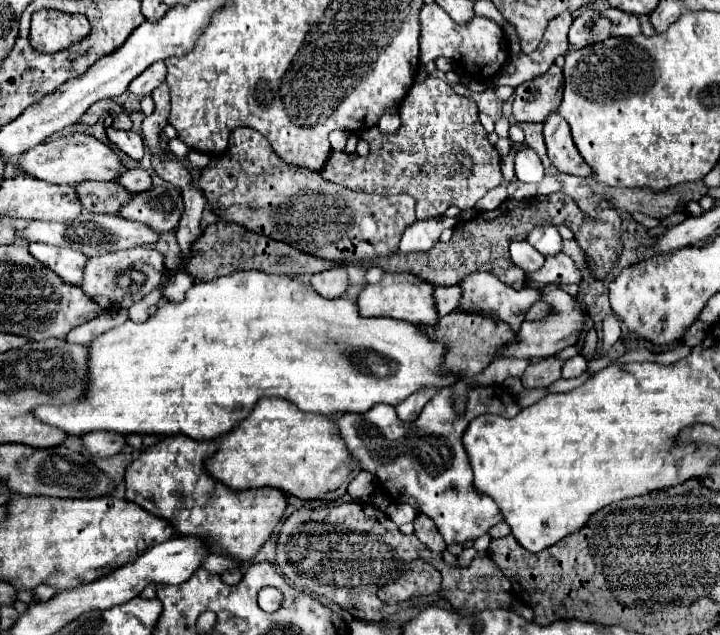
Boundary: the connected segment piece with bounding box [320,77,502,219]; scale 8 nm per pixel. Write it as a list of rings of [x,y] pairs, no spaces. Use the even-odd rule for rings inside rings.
[[[428,77],[424,83],[414,85],[408,91],[406,99],[400,103],[400,119],[402,119],[402,125],[396,131],[396,135],[380,135],[378,127],[370,127],[360,133],[360,137],[364,137],[370,143],[368,157],[332,151],[328,157],[328,163],[324,165],[324,169],[320,169],[320,175],[332,183],[350,187],[352,191],[378,193],[378,195],[408,193],[416,199],[418,219],[440,217],[452,205],[462,211],[472,209],[482,195],[486,195],[490,189],[500,185],[502,181],[500,155],[496,147],[490,143],[488,133],[484,131],[478,119],[476,103],[468,97],[460,97],[444,79]]]

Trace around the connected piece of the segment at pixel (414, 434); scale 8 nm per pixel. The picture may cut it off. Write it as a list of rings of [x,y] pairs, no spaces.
[[[492,385],[492,387],[474,387],[472,391],[468,391],[464,413],[456,411],[454,393],[440,391],[440,395],[434,395],[424,405],[420,417],[414,423],[402,423],[396,417],[394,407],[382,405],[382,403],[372,407],[368,413],[362,413],[362,415],[358,415],[358,413],[338,415],[336,423],[340,427],[342,439],[348,443],[348,449],[350,449],[352,457],[356,457],[360,461],[362,469],[374,473],[376,479],[380,481],[380,485],[386,489],[386,493],[394,501],[408,503],[416,511],[428,515],[436,523],[436,527],[442,533],[446,545],[450,545],[450,543],[466,543],[466,541],[472,541],[476,537],[482,537],[484,533],[488,533],[490,527],[504,521],[504,517],[500,515],[500,509],[496,507],[494,499],[488,499],[488,495],[480,495],[480,491],[476,491],[472,487],[472,467],[468,463],[468,453],[464,451],[464,443],[462,443],[462,435],[468,429],[468,423],[474,417],[484,415],[484,413],[514,417],[514,415],[518,415],[518,411],[520,411],[520,407],[518,407],[514,395],[508,389],[504,393],[500,389],[500,385]]]

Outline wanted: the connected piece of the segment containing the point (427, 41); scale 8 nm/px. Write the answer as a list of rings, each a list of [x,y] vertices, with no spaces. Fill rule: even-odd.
[[[432,3],[424,5],[420,13],[420,25],[422,25],[422,35],[420,35],[420,59],[438,59],[438,57],[448,57],[460,65],[464,65],[472,77],[480,77],[486,69],[486,73],[496,73],[508,59],[508,43],[506,35],[496,25],[494,21],[486,17],[474,17],[468,25],[458,25],[454,23],[446,11]]]

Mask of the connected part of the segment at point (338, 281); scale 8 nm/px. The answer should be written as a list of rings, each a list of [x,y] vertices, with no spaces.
[[[334,267],[328,271],[322,271],[318,275],[310,275],[308,283],[324,297],[324,299],[338,299],[348,289],[348,273],[346,267]]]

